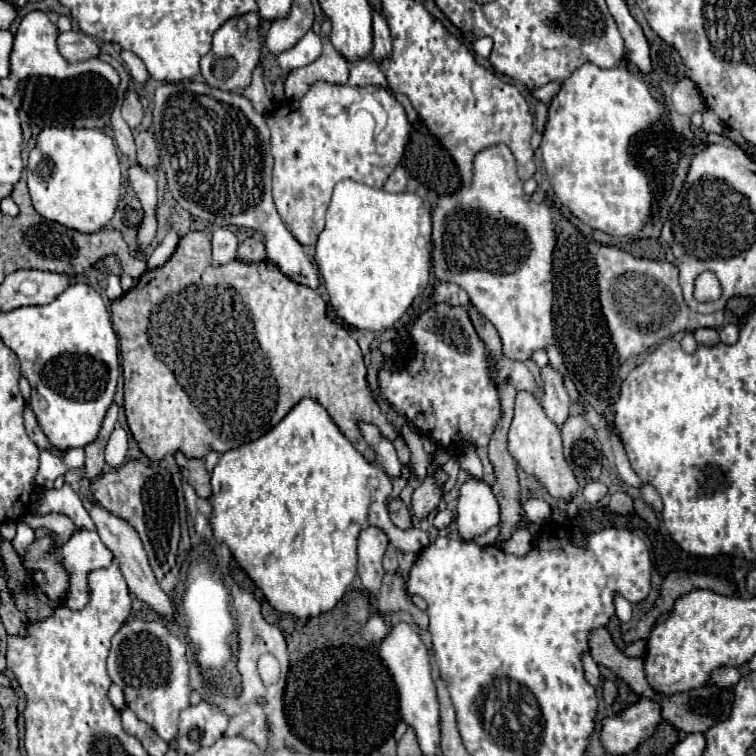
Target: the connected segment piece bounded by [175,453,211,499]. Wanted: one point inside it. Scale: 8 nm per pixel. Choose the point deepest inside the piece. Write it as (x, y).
(193, 470)

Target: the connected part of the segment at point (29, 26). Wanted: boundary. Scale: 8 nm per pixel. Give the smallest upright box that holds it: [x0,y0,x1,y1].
[9,11,119,87]

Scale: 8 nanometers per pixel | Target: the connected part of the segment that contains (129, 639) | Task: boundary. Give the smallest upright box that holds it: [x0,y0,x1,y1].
[107,621,191,743]

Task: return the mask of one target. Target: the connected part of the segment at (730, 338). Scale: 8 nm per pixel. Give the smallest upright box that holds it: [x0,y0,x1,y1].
[719,325,739,345]

